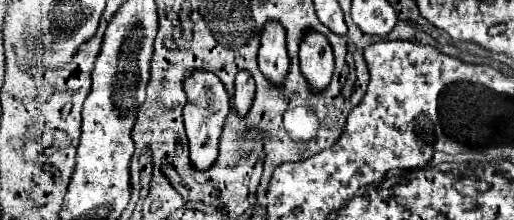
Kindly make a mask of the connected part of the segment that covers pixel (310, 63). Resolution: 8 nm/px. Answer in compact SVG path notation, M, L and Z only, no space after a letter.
M309 32L301 40L299 50L301 60L301 72L305 74L307 82L313 86L313 90L321 90L333 76L333 50L327 38L319 32Z

